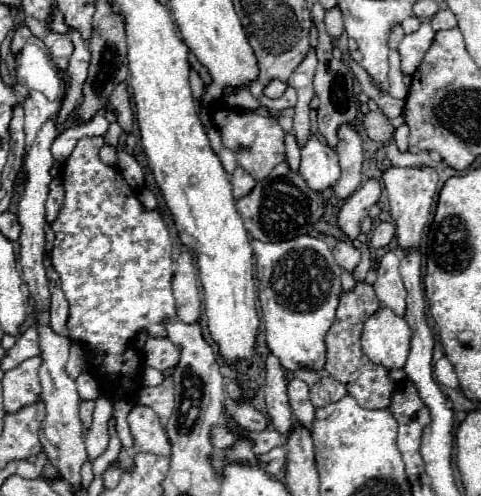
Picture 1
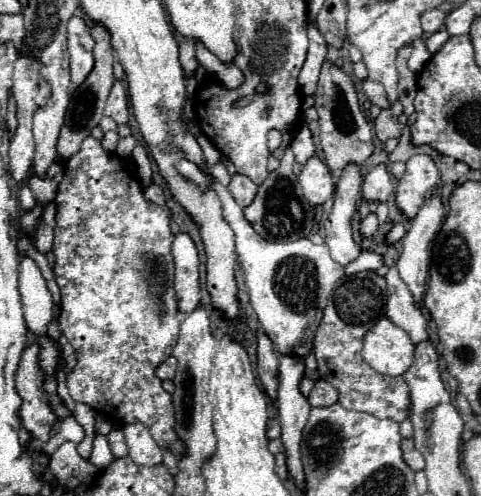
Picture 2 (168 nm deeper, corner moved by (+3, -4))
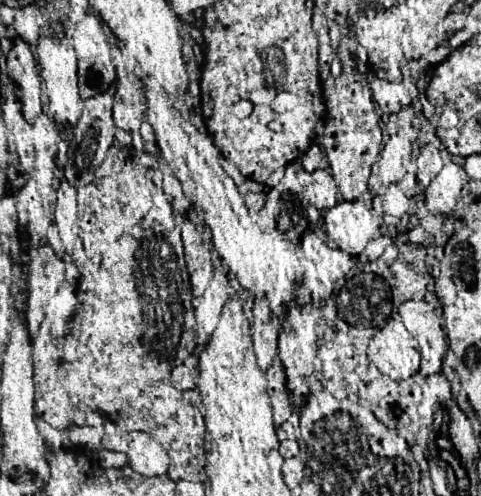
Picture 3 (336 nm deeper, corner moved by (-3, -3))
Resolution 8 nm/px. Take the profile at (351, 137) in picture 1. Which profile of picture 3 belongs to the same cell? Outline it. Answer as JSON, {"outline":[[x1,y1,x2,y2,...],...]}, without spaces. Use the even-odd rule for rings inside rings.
{"outline":[[342,201,324,215,326,233,336,241,338,249,348,255,360,255,362,249,380,233,378,217,372,215,368,201]]}

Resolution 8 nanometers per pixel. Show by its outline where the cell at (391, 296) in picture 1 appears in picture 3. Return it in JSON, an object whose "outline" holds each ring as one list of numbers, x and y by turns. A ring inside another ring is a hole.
{"outline":[[406,301,398,307,398,313,406,331,416,339,422,357,420,375,440,373,446,339,442,319,436,315,434,307,428,301]]}

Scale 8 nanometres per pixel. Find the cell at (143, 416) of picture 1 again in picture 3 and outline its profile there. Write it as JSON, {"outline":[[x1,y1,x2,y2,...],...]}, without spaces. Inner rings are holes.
{"outline":[[132,431,128,441,128,463,140,475,164,475,170,467,170,457,160,443,144,431]]}

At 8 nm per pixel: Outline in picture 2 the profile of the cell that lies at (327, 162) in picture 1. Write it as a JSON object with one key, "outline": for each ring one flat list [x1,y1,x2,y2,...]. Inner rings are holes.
{"outline":[[312,156,302,166,302,172,300,172,298,180,300,180,300,186,302,186,304,196,312,204,324,204,334,194,332,172,330,172,330,168,326,168,326,162,320,160,318,156]]}

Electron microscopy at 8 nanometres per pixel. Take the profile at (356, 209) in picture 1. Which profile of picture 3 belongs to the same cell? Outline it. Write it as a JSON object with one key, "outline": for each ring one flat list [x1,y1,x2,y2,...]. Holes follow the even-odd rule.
{"outline":[[400,135,388,137,384,151,380,151,380,159,376,163,378,177,382,179,382,183,384,185,398,183,408,173,410,159,412,159,412,143]]}

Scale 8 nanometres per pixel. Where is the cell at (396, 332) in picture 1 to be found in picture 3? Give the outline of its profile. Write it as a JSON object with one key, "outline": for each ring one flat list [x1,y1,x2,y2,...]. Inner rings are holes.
{"outline":[[390,319,370,341,368,357,390,379,404,381,418,373,420,353,398,319]]}

